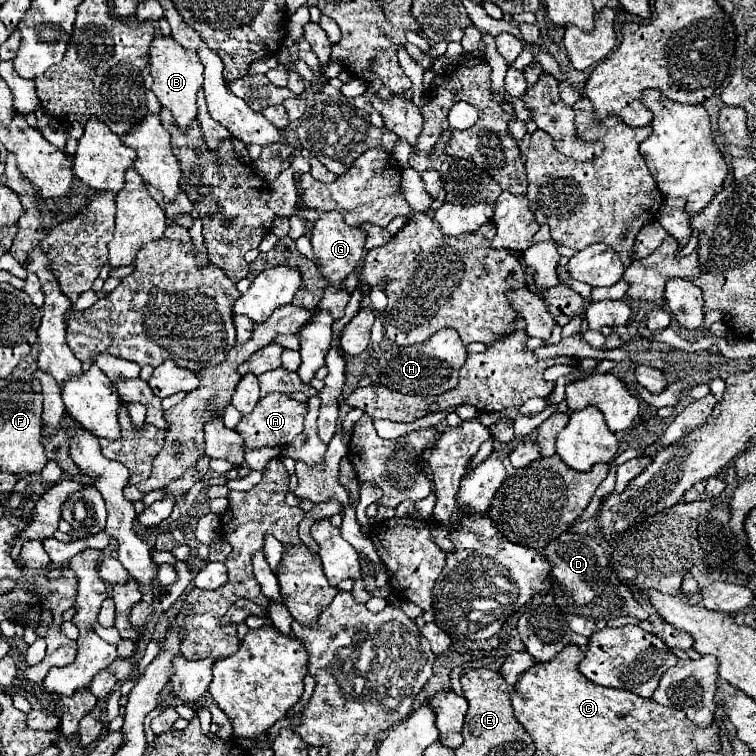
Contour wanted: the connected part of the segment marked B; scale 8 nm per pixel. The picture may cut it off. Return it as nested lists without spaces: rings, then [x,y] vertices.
[[[157,37],[155,45],[151,45],[151,77],[153,77],[153,93],[157,95],[163,109],[169,109],[175,125],[181,131],[187,131],[191,121],[197,117],[197,105],[195,97],[197,91],[203,87],[203,65],[199,63],[199,57],[193,51],[183,51],[183,47],[177,47],[177,43],[171,37]]]

